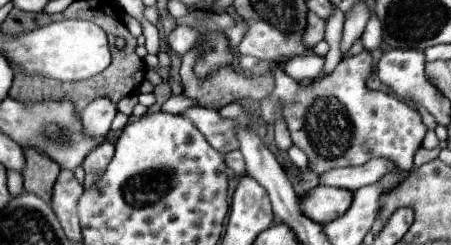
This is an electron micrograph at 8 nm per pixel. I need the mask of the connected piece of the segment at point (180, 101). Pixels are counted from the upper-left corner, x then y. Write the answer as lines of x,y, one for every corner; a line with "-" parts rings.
178,94
178,96
172,96
168,102
164,102
162,110
164,112
170,112
170,114
180,114
180,112
184,112
188,108
194,108
194,106
200,106
194,98
188,98
184,94

